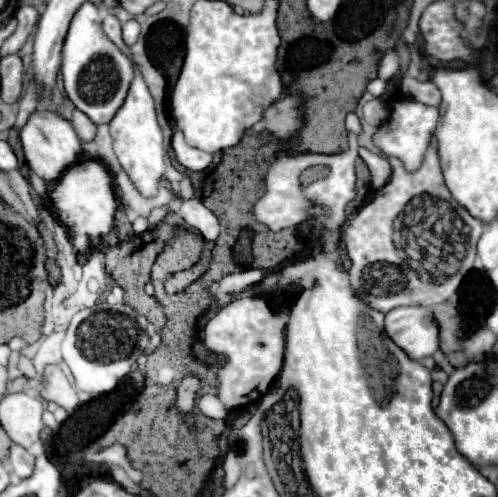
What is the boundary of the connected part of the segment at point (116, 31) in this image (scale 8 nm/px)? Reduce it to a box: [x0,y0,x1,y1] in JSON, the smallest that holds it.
[102,14,132,58]

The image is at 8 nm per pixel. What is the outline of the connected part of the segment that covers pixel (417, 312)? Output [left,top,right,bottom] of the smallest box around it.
[386,306,440,360]

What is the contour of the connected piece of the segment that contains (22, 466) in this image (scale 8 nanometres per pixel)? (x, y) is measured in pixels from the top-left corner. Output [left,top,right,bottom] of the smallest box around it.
[10,448,34,478]

